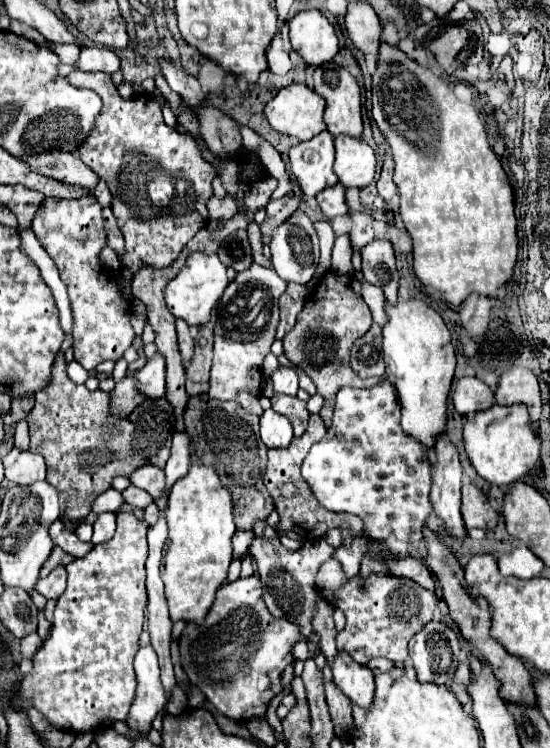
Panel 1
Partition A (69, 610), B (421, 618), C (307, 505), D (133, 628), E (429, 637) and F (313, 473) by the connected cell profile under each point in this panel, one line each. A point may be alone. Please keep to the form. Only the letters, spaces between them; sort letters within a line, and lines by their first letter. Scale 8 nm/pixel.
A D
B
C
E
F

